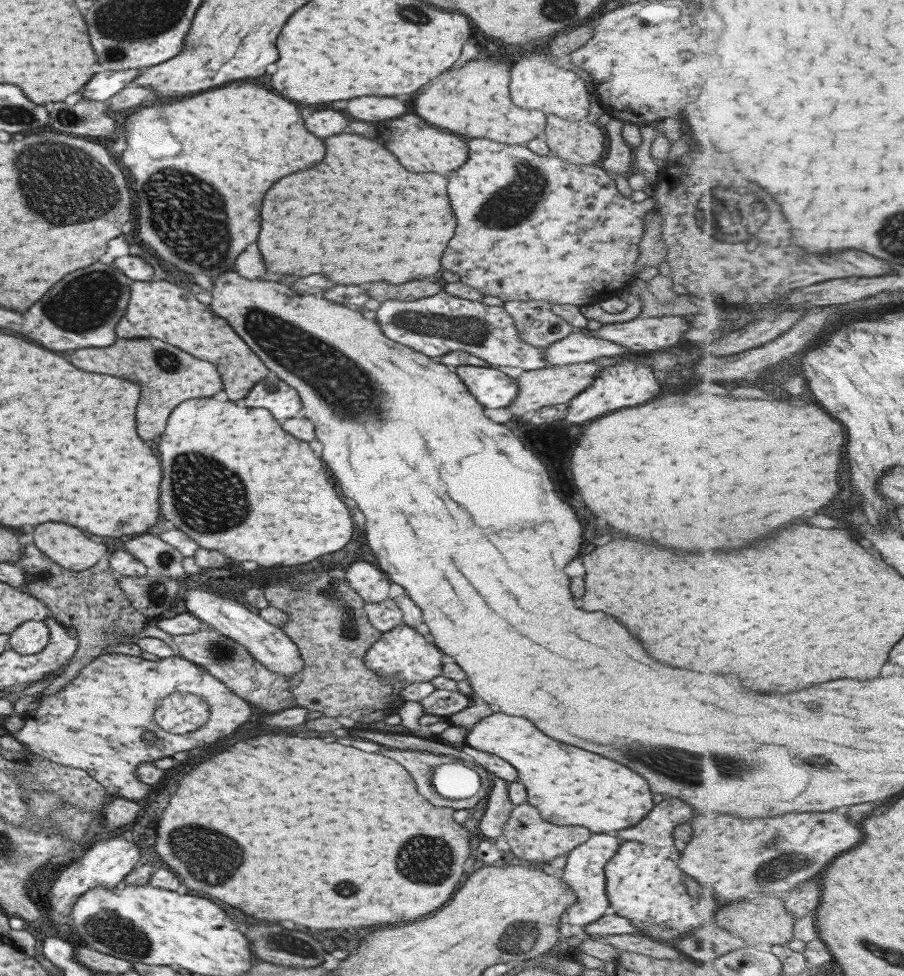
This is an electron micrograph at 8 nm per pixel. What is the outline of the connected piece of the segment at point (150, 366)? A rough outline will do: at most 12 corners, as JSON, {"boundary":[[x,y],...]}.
{"boundary":[[155,338],[75,350],[69,364],[143,390],[141,440],[181,400],[222,389],[214,364]]}

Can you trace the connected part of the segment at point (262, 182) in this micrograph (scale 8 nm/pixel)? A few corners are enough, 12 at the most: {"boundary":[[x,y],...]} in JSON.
{"boundary":[[249,82],[146,102],[137,236],[213,279],[323,142]]}

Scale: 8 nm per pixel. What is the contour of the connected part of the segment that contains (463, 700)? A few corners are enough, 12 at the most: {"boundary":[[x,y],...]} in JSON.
{"boundary":[[435,689],[419,704],[423,714],[446,718],[474,699]]}

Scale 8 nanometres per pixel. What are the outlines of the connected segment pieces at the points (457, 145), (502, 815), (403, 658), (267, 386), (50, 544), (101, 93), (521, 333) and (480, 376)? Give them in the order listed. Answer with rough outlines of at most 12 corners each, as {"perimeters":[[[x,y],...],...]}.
{"perimeters":[[[414,114],[389,120],[381,144],[407,172],[445,177],[468,157],[460,135]],[[493,773],[485,812],[483,835],[494,840],[503,832],[513,809],[507,783]],[[402,622],[380,633],[363,664],[391,685],[441,675],[441,654]],[[274,374],[252,385],[245,408],[265,408],[273,418],[300,415],[298,394]],[[39,524],[33,544],[55,564],[75,572],[107,553],[81,530]],[[141,68],[105,70],[81,90],[83,98],[101,104],[127,86]],[[506,300],[525,344],[544,348],[574,330],[542,300]],[[495,367],[452,369],[484,408],[506,408],[516,378]]]}

